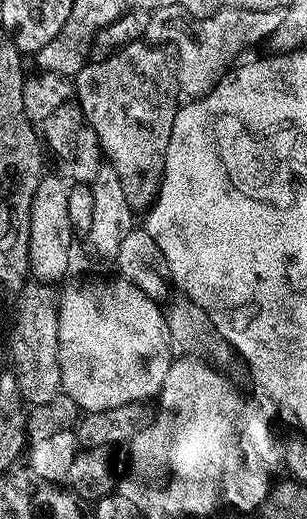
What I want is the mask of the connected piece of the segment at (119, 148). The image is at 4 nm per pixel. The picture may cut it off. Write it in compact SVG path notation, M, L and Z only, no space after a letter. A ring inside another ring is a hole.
M150 41L130 43L121 48L117 53L105 57L105 61L96 63L88 62L73 76L73 95L80 109L83 111L84 124L94 131L102 158L109 162L109 169L117 173L117 181L121 181L121 189L125 193L125 201L129 201L132 212L143 213L155 202L155 196L159 194L159 186L163 180L163 166L165 165L165 149L169 149L169 133L173 133L173 117L179 112L181 106L181 92L179 89L179 65L176 56L166 46L156 45Z

